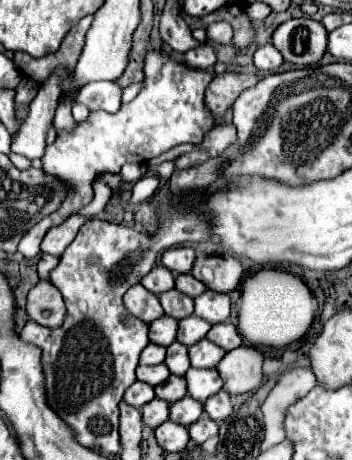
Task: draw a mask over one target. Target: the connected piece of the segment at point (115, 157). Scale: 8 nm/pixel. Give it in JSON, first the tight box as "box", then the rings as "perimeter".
{"box":[19,39,213,259],"perimeter":[[[149,39],[147,43],[143,73],[147,77],[139,95],[131,103],[121,105],[121,109],[113,115],[105,111],[91,113],[87,121],[79,123],[77,129],[71,133],[69,149],[61,149],[61,153],[57,149],[57,161],[55,157],[47,161],[47,153],[51,153],[51,145],[47,145],[45,155],[41,159],[43,171],[67,185],[69,195],[55,213],[41,219],[31,231],[25,233],[19,243],[19,253],[23,253],[25,259],[33,259],[39,253],[39,243],[51,227],[61,225],[67,217],[91,203],[91,183],[97,175],[101,175],[103,171],[119,171],[125,163],[147,163],[149,159],[181,143],[197,145],[203,135],[213,127],[213,119],[203,103],[203,93],[209,81],[213,79],[211,73],[183,67],[181,63],[177,63],[177,59],[169,57],[163,47],[157,47],[153,39]]]}

